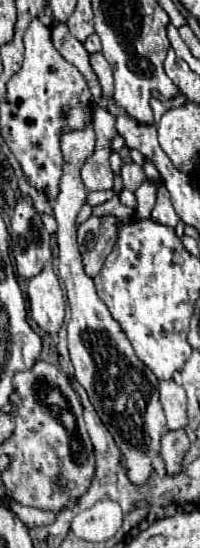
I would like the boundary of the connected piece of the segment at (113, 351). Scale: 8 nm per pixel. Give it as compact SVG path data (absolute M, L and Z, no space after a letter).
M84 129L84 131L72 131L66 133L62 137L62 153L64 153L64 175L60 181L60 195L56 199L54 205L54 219L58 221L58 247L60 247L60 277L66 285L66 295L68 295L68 305L70 305L70 321L68 321L68 351L70 351L70 359L72 365L76 369L76 379L78 383L86 389L90 403L94 405L98 417L102 419L102 423L108 427L110 435L116 441L116 447L120 449L120 465L126 469L126 477L130 479L132 485L144 485L150 475L154 473L152 467L152 459L160 455L160 439L166 431L166 419L158 401L158 379L156 375L152 375L152 371L136 357L128 337L124 335L122 327L112 319L108 307L104 305L104 301L98 297L96 287L92 277L86 275L84 265L82 265L82 257L76 245L76 215L80 211L80 207L86 201L86 187L80 179L80 167L86 161L88 155L92 155L94 151L94 133L92 129Z

